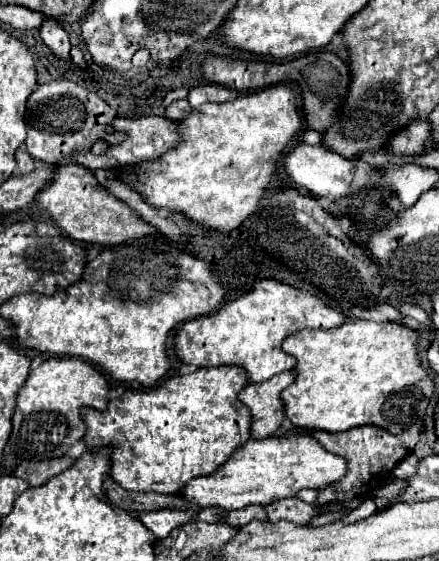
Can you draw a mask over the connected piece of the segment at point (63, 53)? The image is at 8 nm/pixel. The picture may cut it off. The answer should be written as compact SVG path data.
M53 18L45 20L41 24L41 40L45 42L45 46L59 58L67 60L69 58L69 50L71 50L71 44L69 44L69 36L67 32L57 24L53 22Z

